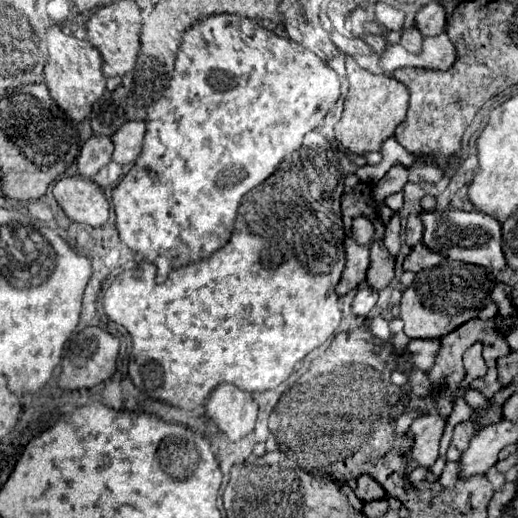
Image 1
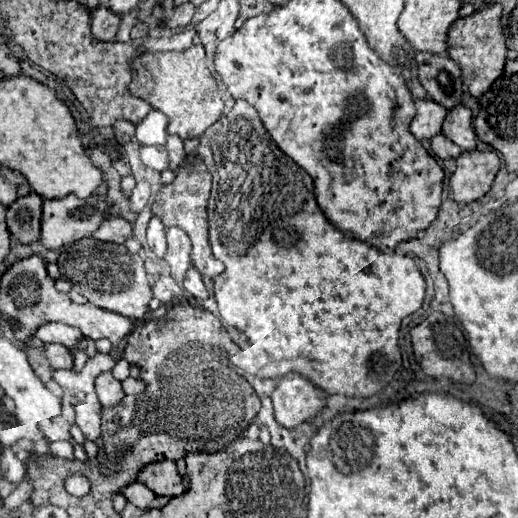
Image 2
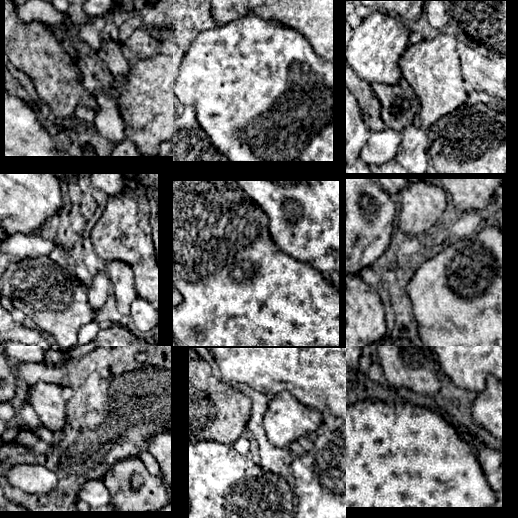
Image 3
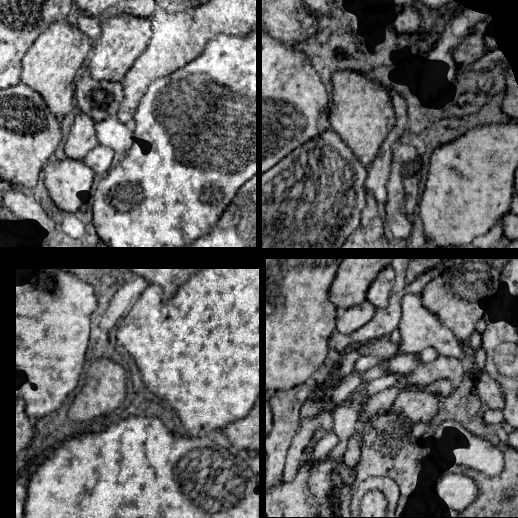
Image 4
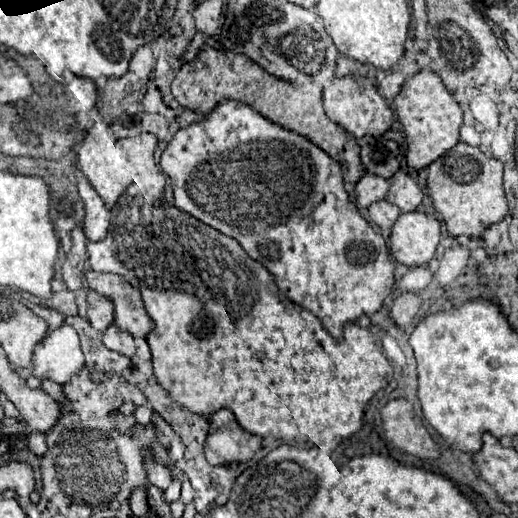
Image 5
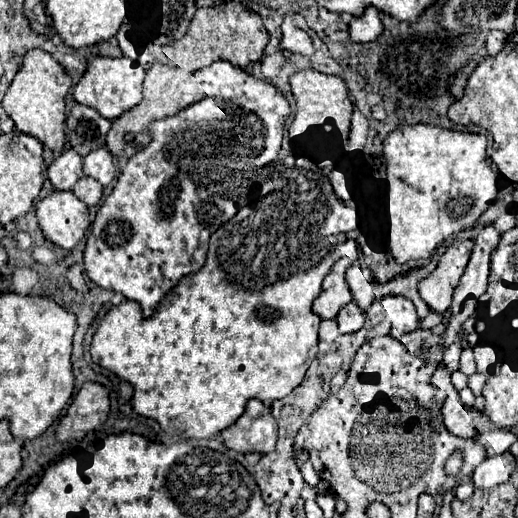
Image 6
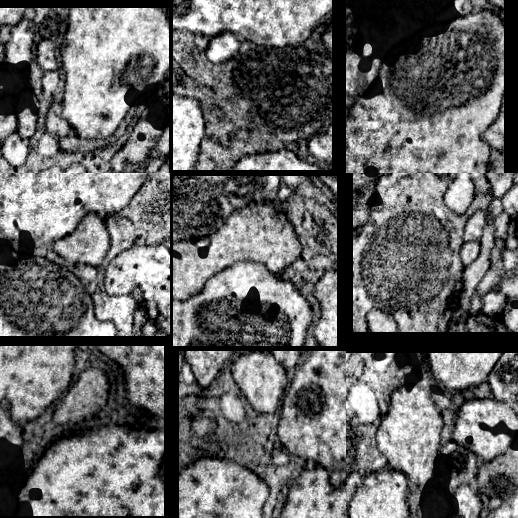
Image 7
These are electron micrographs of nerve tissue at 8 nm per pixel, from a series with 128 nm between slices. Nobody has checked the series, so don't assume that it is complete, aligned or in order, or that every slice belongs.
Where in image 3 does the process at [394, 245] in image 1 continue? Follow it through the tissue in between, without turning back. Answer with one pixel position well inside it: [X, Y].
[97, 294]

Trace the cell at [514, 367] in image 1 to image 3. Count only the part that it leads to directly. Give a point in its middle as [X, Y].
[115, 403]

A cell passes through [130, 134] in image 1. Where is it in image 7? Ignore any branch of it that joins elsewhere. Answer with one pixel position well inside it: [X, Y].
[466, 503]

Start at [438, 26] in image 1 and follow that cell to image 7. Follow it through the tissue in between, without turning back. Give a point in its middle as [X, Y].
[221, 48]

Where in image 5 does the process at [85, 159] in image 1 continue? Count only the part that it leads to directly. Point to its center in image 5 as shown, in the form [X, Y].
[404, 192]

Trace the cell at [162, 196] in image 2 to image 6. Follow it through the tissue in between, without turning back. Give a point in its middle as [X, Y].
[336, 293]

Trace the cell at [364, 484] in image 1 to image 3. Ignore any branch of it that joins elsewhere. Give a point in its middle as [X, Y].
[152, 495]

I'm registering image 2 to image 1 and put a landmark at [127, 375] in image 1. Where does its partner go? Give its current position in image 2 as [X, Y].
[399, 362]

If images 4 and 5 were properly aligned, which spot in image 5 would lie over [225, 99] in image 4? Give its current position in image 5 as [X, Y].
[253, 157]

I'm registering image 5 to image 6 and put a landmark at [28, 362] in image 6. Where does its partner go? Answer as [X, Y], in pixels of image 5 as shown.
[464, 378]

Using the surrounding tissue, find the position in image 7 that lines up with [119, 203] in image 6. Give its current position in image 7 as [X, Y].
[320, 368]

